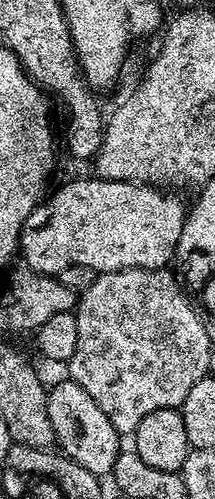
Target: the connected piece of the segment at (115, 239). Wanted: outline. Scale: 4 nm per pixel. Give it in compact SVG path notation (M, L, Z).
M99 177L92 179L76 179L65 187L60 187L56 192L53 190L37 207L26 217L26 221L20 230L19 254L24 254L23 262L30 269L34 269L43 275L59 276L62 269L70 269L70 265L90 265L97 273L106 271L125 271L126 269L154 269L159 271L169 266L168 262L176 259L176 246L178 239L182 237L182 227L186 216L186 203L179 199L179 194L169 193L159 187L153 187L146 183L127 183L126 181L110 181Z

